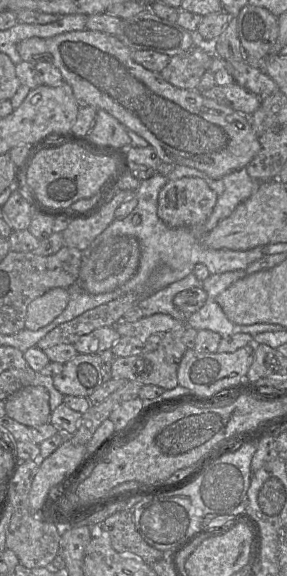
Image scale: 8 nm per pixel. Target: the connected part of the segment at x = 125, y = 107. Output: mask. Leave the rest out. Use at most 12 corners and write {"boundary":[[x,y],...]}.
{"boundary":[[116,35],[25,39],[79,107],[219,180],[260,150],[249,115],[136,63]]}

